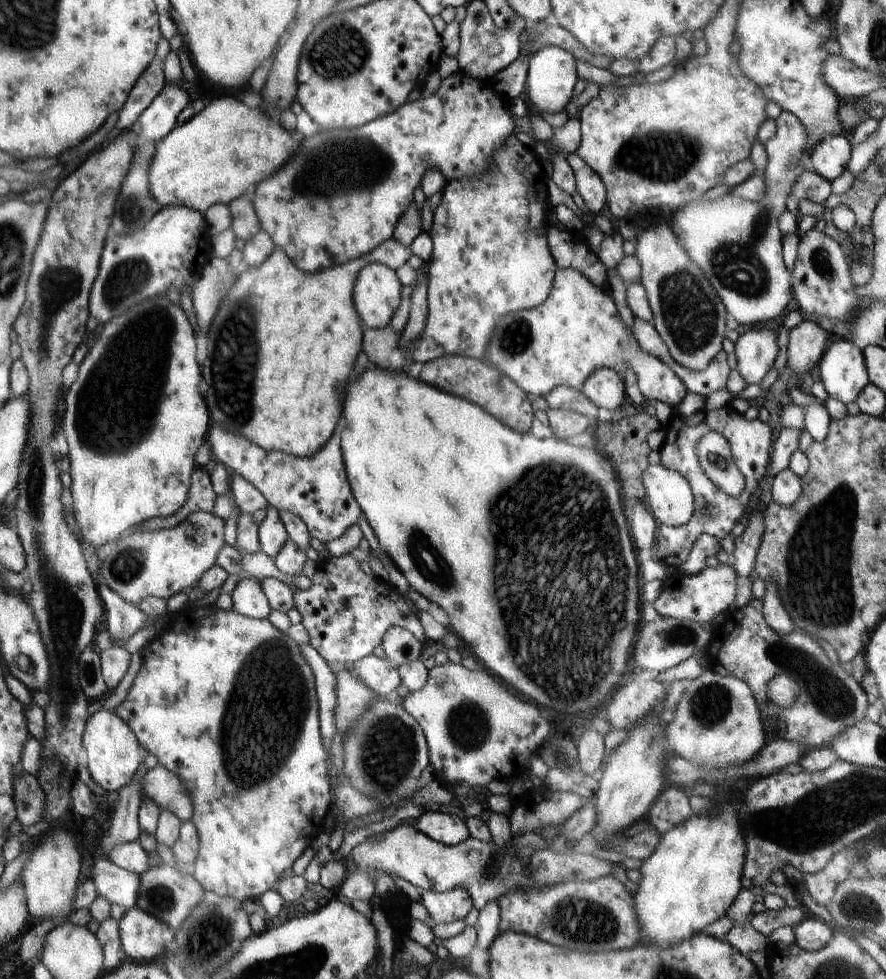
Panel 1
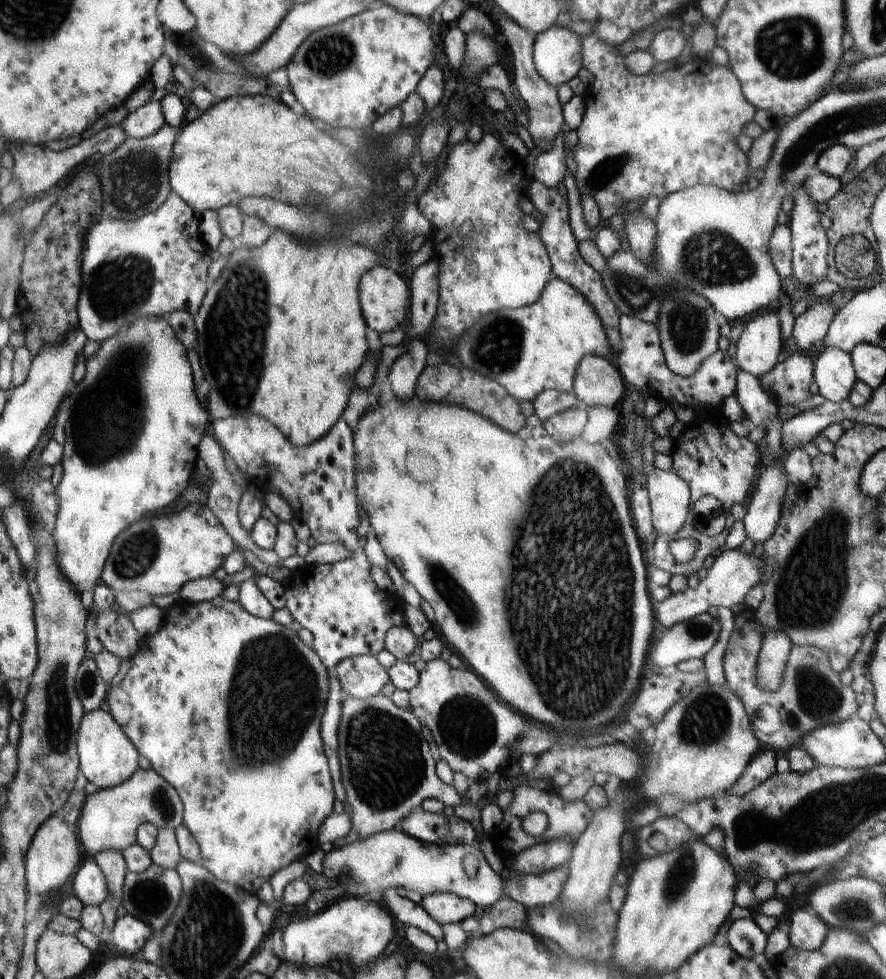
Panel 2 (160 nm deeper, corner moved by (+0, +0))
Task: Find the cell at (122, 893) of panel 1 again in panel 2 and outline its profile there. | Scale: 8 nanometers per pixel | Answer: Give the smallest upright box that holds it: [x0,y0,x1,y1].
[72,860,107,907]

